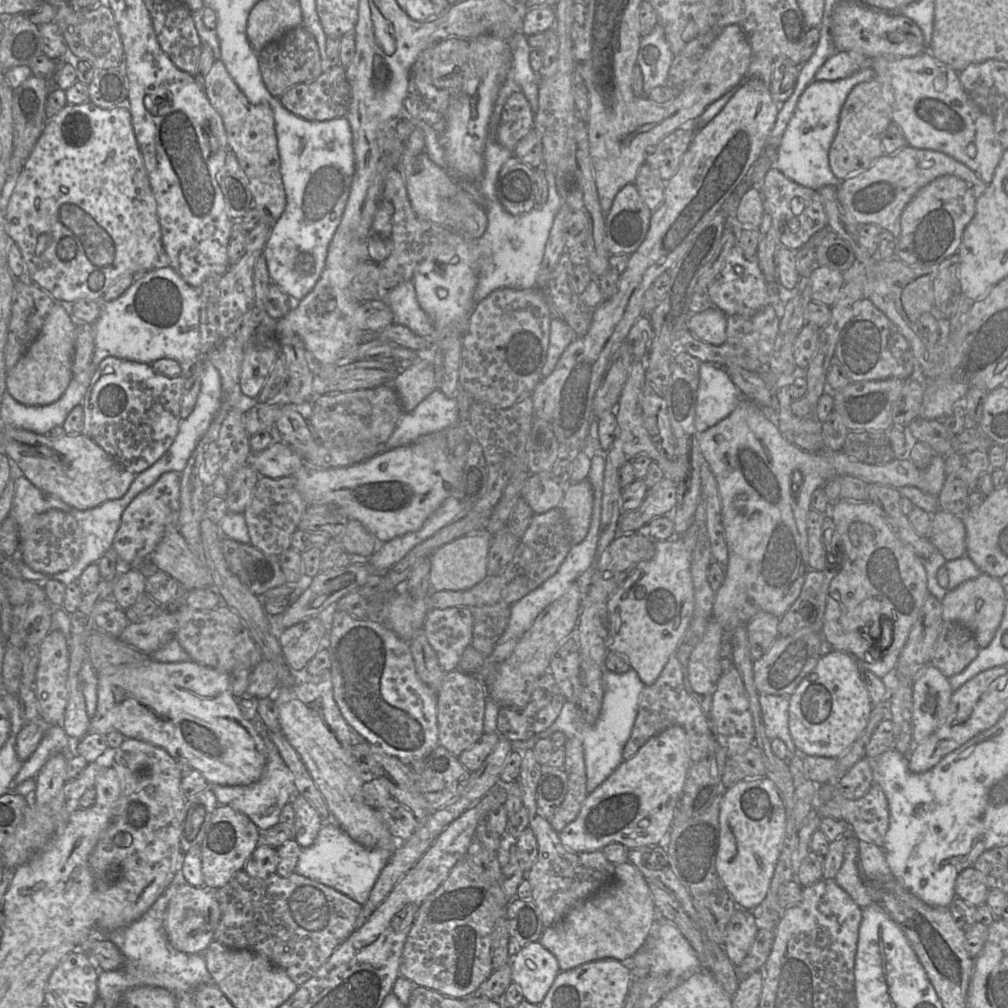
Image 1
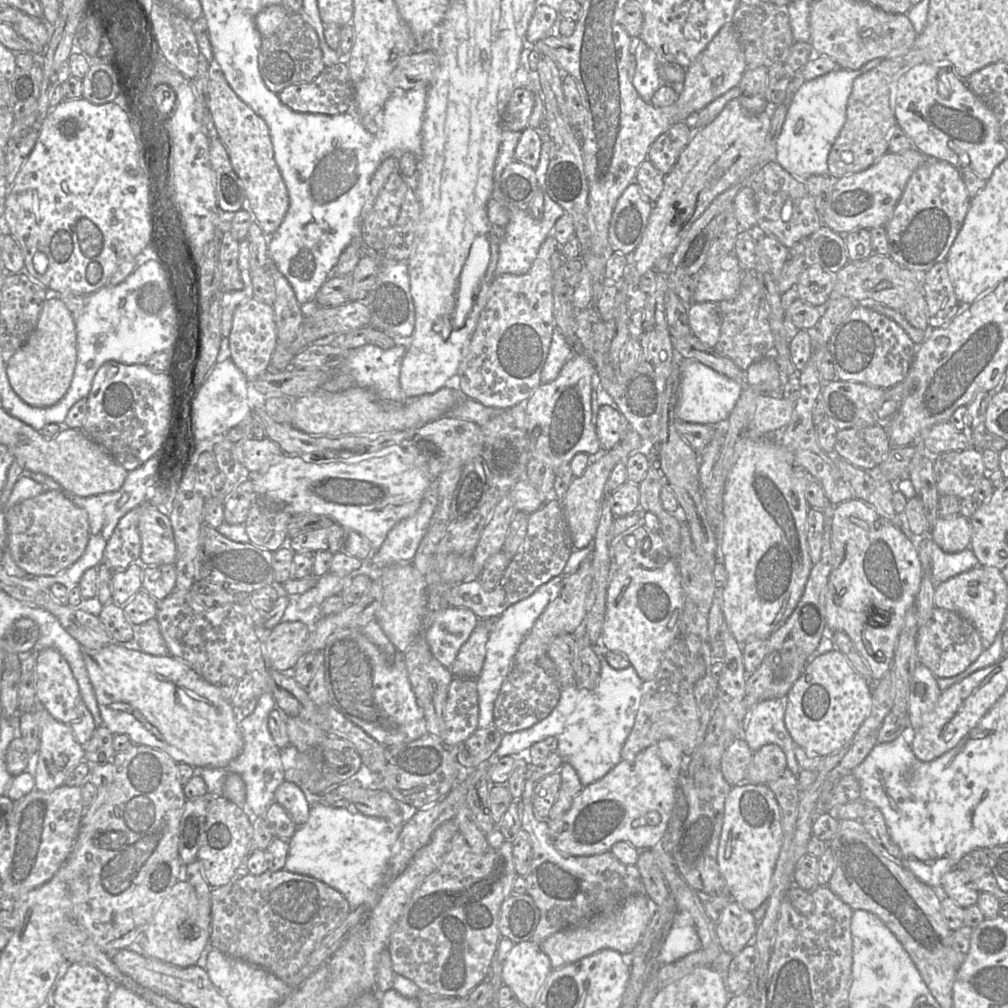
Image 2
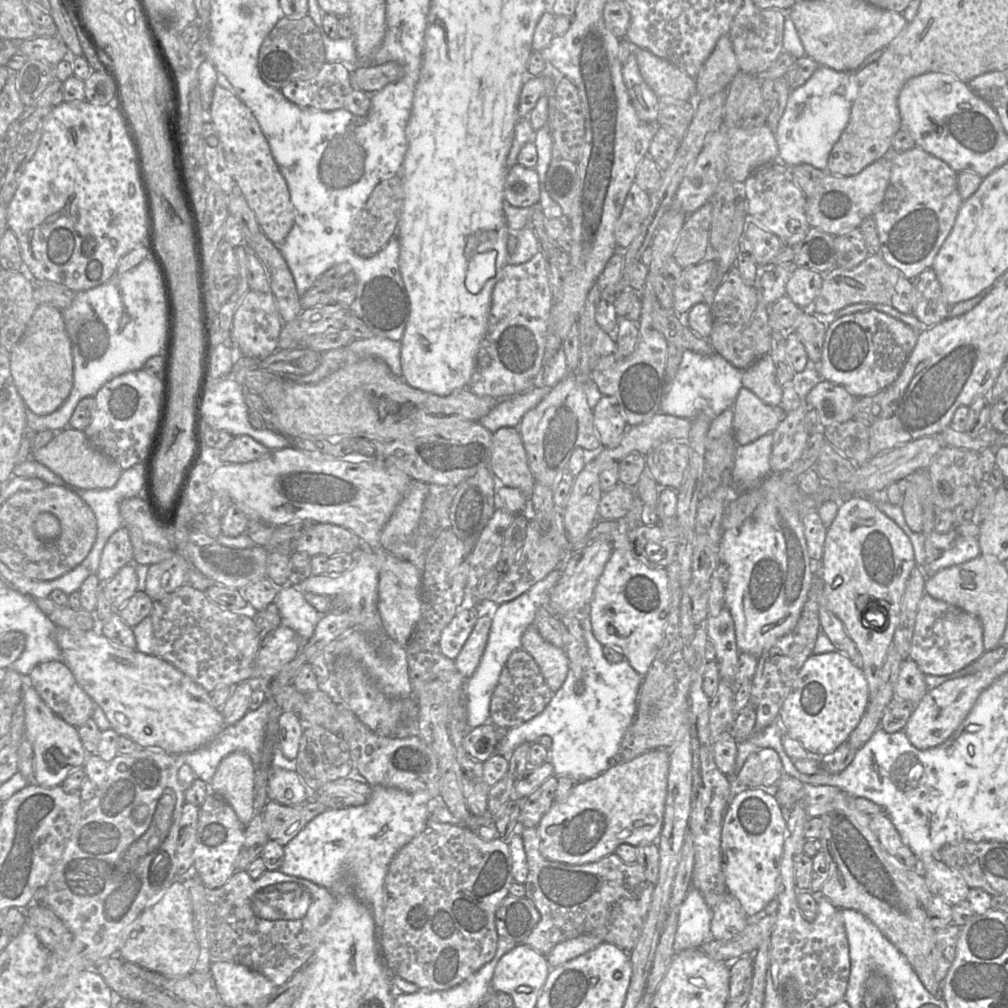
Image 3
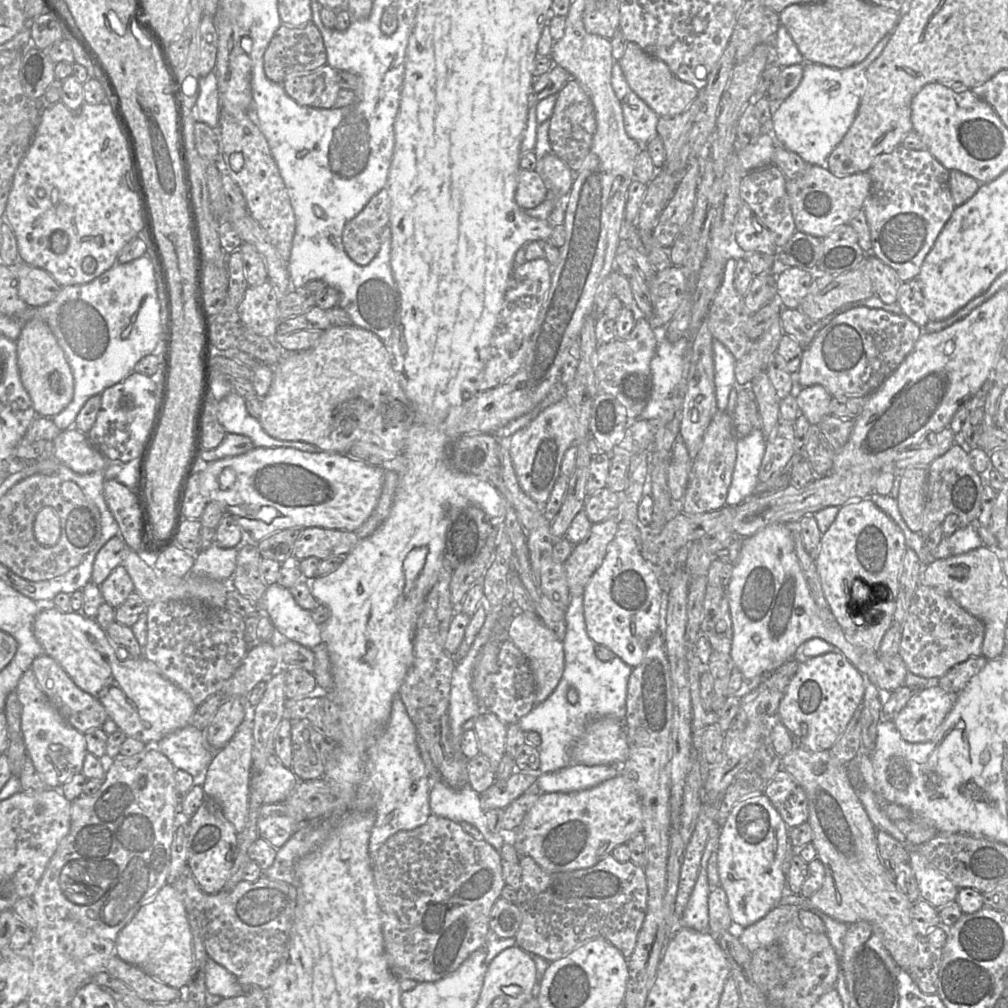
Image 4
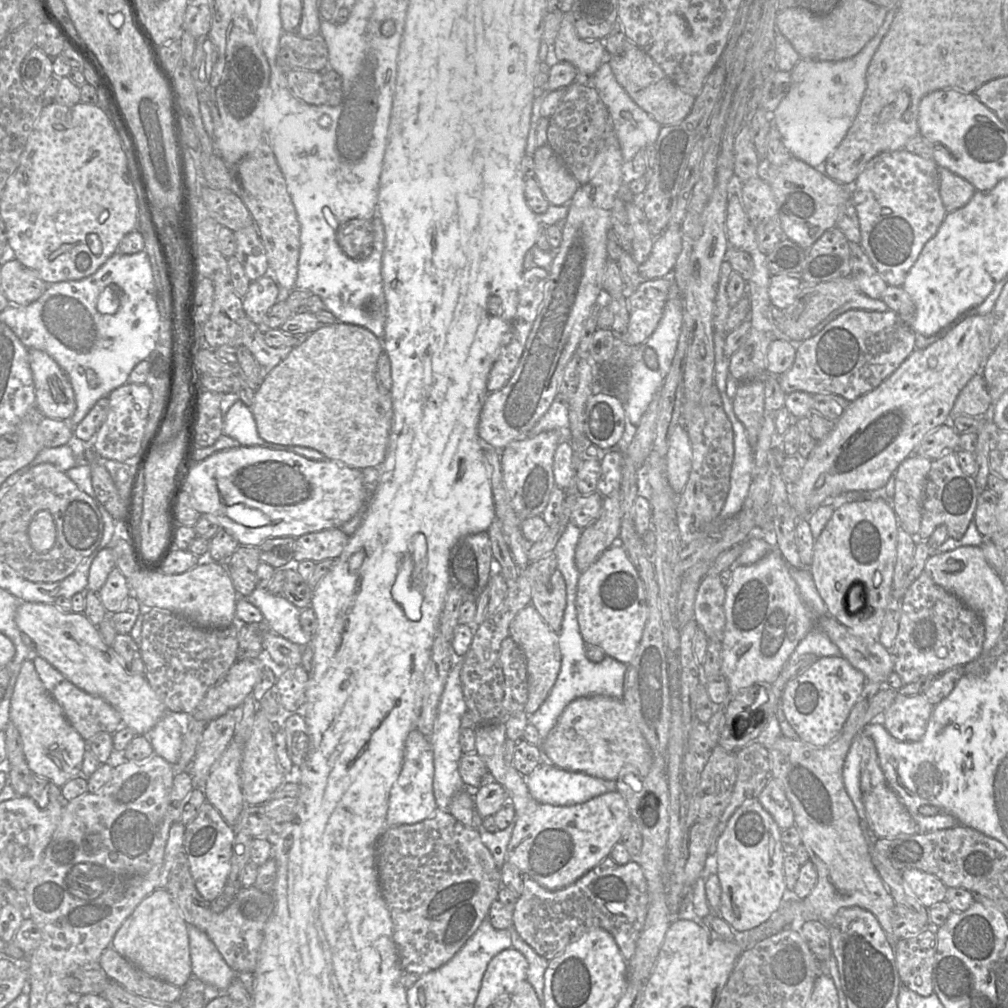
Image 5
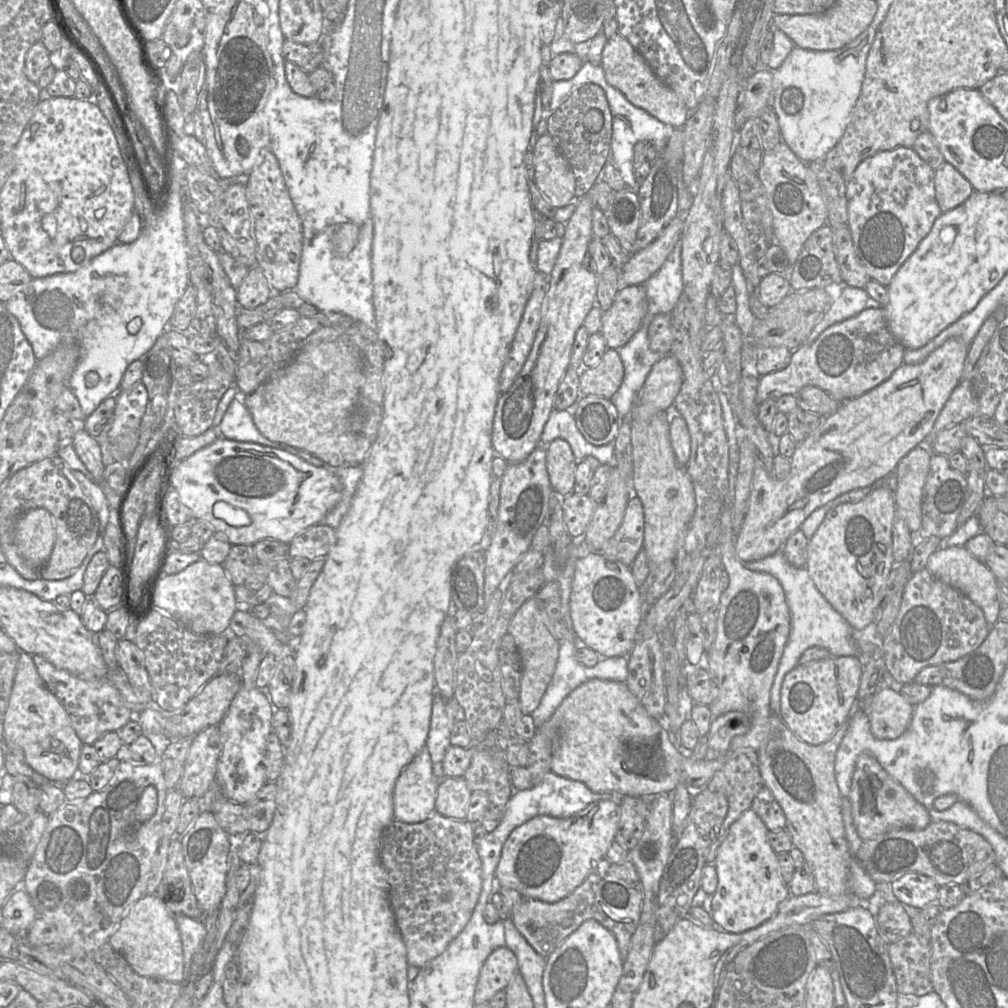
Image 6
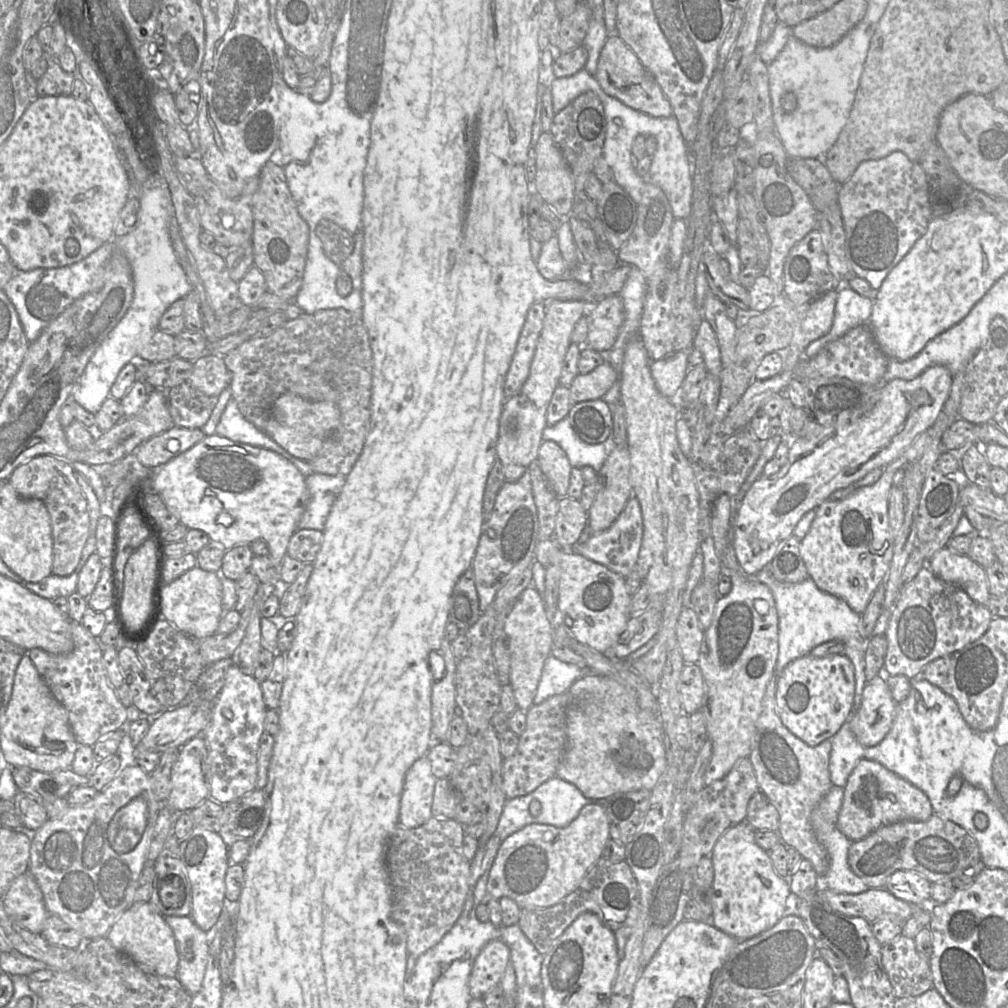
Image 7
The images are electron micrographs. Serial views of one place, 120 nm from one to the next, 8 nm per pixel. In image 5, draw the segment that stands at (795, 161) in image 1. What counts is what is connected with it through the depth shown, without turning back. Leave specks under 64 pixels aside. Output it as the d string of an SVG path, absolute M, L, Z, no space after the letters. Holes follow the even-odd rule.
M894 5L888 10L875 36L855 56L840 61L801 58L790 71L790 90L774 111L774 125L793 157L815 168L826 162L840 145L858 114L866 90L869 63L888 32L898 7Z

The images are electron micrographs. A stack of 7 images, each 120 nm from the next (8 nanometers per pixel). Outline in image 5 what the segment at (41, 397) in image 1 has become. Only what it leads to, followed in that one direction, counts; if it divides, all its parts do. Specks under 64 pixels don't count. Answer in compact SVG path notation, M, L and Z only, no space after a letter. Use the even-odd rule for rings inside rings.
M31 348L28 356L35 387L35 406L44 417L69 420L76 410L76 401L68 376L44 351Z

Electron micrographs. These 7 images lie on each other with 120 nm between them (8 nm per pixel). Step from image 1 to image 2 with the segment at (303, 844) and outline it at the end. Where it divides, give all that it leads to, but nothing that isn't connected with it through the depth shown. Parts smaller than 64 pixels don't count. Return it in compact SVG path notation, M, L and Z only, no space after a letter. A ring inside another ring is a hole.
M283 781L275 790L274 799L285 808L298 827L307 822L311 804L296 783Z

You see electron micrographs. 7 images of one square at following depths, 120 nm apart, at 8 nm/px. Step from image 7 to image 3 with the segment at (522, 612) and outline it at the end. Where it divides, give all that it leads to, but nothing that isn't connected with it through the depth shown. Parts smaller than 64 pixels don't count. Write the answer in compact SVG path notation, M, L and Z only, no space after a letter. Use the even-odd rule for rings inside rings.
M534 625L523 632L521 647L533 657L547 685L555 693L563 685L569 671L564 649L545 641Z

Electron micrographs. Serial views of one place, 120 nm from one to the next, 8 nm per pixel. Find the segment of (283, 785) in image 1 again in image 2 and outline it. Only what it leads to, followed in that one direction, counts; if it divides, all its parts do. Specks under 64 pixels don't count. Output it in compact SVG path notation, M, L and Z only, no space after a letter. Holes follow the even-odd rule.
M263 692L258 698L254 711L247 717L239 716L239 728L243 738L243 749L238 757L224 768L194 768L206 783L207 794L211 797L222 796L224 781L230 773L239 774L246 786L246 801L243 811L251 823L259 817L266 817L269 806L275 801L274 793L285 781L284 760L286 753L274 742L268 728L271 711L277 707L272 692Z

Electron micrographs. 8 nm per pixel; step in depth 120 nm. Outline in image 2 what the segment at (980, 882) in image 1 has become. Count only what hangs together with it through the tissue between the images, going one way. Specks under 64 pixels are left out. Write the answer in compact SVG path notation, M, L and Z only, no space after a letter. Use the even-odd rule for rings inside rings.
M958 867L943 875L939 890L963 908L975 905L980 893L970 876Z

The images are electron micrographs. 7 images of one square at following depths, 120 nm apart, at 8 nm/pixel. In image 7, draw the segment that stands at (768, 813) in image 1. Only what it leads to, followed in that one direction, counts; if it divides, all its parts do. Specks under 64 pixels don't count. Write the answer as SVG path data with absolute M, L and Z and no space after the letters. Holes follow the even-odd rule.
M746 821L734 825L719 837L710 855L714 868L713 926L738 941L752 938L773 927L785 915L786 899L790 893L787 881L777 875L768 852L756 844L755 831Z

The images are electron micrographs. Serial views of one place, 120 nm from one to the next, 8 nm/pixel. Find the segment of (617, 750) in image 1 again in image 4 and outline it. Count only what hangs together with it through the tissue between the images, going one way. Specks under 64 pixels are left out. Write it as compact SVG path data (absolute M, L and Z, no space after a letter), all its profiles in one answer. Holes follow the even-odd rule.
M571 595L568 608L565 612L566 633L563 639L565 667L562 678L553 693L542 703L536 705L533 710L518 722L525 732L535 731L541 736L541 744L538 747L540 754L539 773L550 773L568 767L572 764L570 752L575 743L585 732L588 725L599 719L610 717L624 723L626 717L626 699L628 680L633 668L623 662L619 657L603 662L595 655L596 644L587 634L584 619L583 595ZM574 687L578 691L579 699L571 704L567 699L568 690Z

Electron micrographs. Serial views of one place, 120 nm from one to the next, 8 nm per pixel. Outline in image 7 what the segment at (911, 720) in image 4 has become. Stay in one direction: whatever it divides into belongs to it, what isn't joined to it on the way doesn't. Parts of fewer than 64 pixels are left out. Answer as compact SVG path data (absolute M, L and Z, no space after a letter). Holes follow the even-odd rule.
M875 676L867 682L860 707L846 720L856 740L865 747L880 743L892 727L896 705L885 676Z

